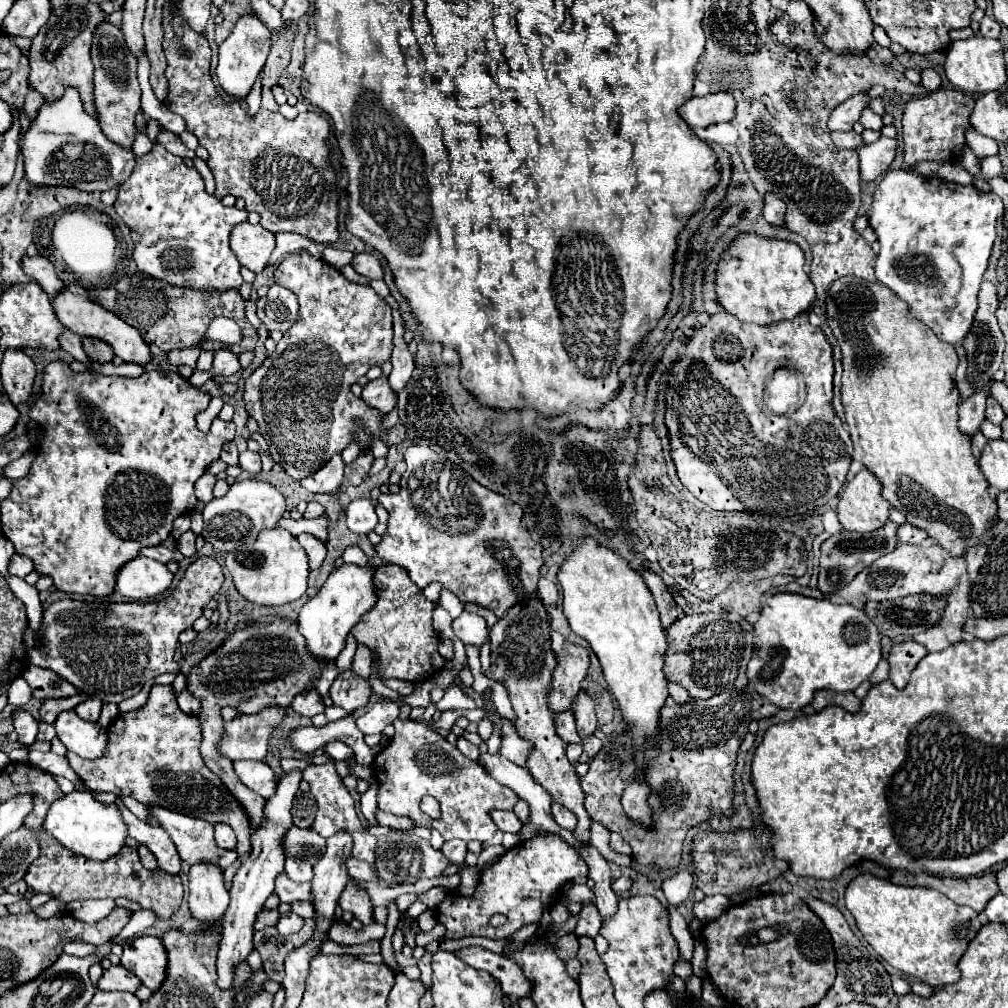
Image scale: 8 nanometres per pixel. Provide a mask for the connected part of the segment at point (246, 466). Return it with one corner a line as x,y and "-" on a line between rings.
245,450
241,456
239,456
239,466
243,470
249,470
251,474
257,474
261,472
261,458
257,452
251,452
251,450

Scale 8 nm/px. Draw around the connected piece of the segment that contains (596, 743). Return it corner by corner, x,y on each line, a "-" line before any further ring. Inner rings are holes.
591,736
591,740
583,740
583,752
589,756
589,760
593,760
599,750
601,750
601,740
597,736

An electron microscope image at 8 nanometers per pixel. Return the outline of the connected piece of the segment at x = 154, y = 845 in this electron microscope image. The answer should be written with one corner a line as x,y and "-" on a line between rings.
117,798
117,804
119,804
119,808
123,808
123,820
127,820
129,836
133,836
139,844
147,846
155,854
161,870
165,870
169,874
179,874
179,854
177,854
173,840
169,838
169,834
159,824
151,826
147,822
141,822
137,816
133,816
127,810
127,806
121,802
121,798

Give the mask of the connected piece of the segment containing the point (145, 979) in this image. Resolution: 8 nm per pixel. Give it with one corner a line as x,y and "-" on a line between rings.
139,936
123,944
121,964
131,970
147,988
155,990
165,976
167,952
157,936

